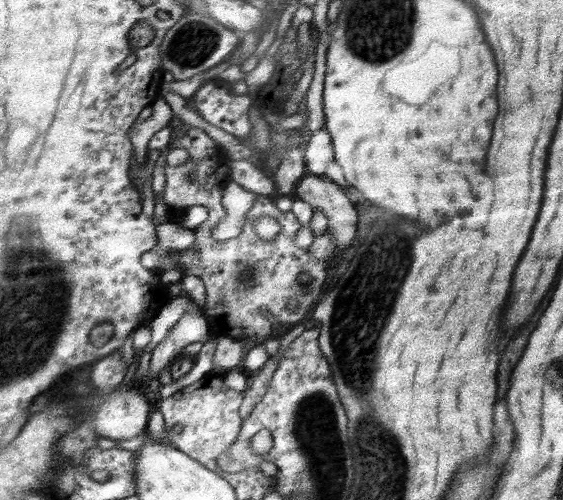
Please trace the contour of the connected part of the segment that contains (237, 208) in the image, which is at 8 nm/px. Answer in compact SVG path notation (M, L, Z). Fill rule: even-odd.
M228 181L224 185L221 205L225 212L222 223L216 224L210 233L216 241L231 240L241 232L246 214L256 202L257 195L247 191L234 181Z

